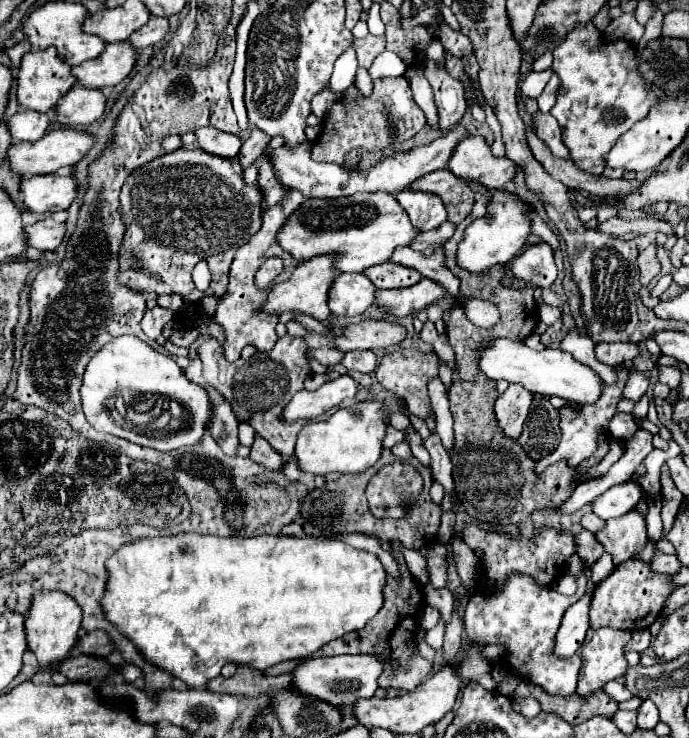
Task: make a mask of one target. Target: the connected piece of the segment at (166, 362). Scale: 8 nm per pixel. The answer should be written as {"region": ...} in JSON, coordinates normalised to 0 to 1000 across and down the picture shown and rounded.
{"region":[[[193,454],[170,457],[129,489],[120,508],[118,541],[120,560],[141,584],[228,611],[283,603],[292,598],[309,562],[300,527],[274,516],[245,481],[225,476]]]}

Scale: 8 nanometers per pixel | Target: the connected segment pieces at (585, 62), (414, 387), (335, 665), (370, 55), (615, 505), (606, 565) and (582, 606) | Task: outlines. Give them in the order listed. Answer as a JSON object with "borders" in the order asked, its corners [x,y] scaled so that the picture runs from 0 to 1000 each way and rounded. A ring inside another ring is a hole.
{"borders":[[[[837,34],[826,50],[803,69],[803,91],[814,107],[808,140],[800,156],[817,172],[817,191],[837,226],[852,234],[872,237],[878,210],[896,188],[933,161],[954,129],[933,121],[930,99],[925,99],[925,72],[907,53],[878,56],[875,45],[861,34]],[[884,164],[884,167],[878,167]]],[[[582,473],[576,478],[565,478],[556,484],[553,495],[544,500],[544,508],[559,527],[565,527],[573,535],[588,541],[588,546],[599,562],[605,562],[611,568],[617,568],[620,562],[628,562],[623,538],[620,538],[620,516],[634,508],[634,481],[631,478],[611,478],[605,473]]],[[[483,888],[483,890],[460,890],[448,893],[437,904],[425,909],[428,928],[437,939],[454,942],[460,947],[478,950],[480,955],[507,955],[527,944],[541,944],[547,934],[547,917],[553,917],[553,907],[559,907],[559,896],[547,888]]],[[[533,47],[527,53],[515,53],[512,58],[515,69],[518,69],[518,80],[521,80],[521,88],[530,88],[536,91],[544,80],[547,72],[553,72],[559,66],[559,53],[550,53],[550,50],[541,50],[541,47]]],[[[910,652],[910,654],[893,657],[893,660],[881,663],[875,671],[869,671],[864,676],[864,682],[858,684],[858,690],[866,701],[881,706],[881,703],[901,701],[901,698],[919,692],[925,679],[930,679],[930,673],[936,673],[936,665],[925,654]]],[[[875,749],[864,763],[861,763],[861,790],[869,790],[869,787],[875,787],[878,782],[884,782],[887,779],[887,774],[890,774],[890,757],[884,755],[884,749]]],[[[849,804],[837,817],[832,817],[820,828],[814,850],[806,863],[806,879],[803,879],[806,890],[829,890],[846,874],[849,858],[855,852],[855,833],[852,833],[855,814],[858,806]]]]}

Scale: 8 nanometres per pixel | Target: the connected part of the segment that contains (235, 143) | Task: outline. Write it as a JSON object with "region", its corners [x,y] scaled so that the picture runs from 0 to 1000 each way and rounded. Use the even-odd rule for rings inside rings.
{"region":[[[295,172],[295,175],[286,175],[283,183],[289,188],[292,202],[300,207],[309,207],[315,213],[332,213],[332,215],[347,210],[350,188],[338,180],[321,180],[318,175]]]}

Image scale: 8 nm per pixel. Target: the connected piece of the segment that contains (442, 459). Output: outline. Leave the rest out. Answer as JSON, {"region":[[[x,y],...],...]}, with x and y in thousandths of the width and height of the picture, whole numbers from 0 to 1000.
{"region":[[[620,565],[617,573],[620,573],[623,584],[626,584],[623,595],[614,598],[617,608],[620,608],[623,617],[626,617],[626,636],[628,636],[626,644],[628,644],[631,652],[637,652],[637,654],[646,660],[649,668],[657,668],[657,673],[660,673],[660,665],[657,665],[657,646],[655,646],[657,630],[655,630],[655,625],[652,625],[652,617],[649,617],[643,600],[640,600],[634,584],[631,584],[631,579],[634,579],[634,576],[631,576],[631,565]]]}

